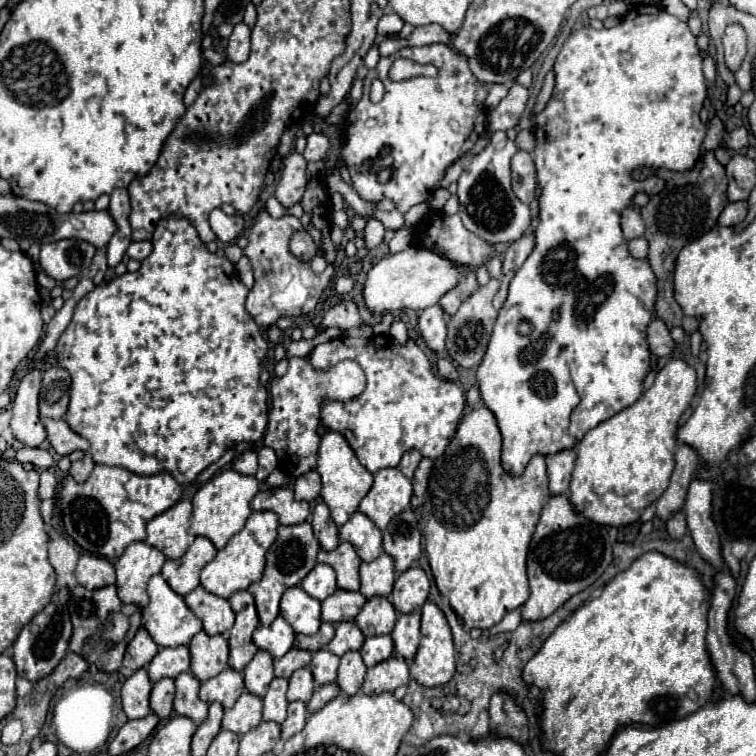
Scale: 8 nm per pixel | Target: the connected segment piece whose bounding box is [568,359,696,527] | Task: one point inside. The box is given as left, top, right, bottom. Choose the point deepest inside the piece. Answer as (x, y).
(624, 464)

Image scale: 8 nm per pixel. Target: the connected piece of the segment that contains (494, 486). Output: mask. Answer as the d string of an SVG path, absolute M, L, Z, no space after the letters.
M474 407L470 413L464 415L464 419L458 425L458 431L456 431L452 443L448 445L448 449L444 451L444 455L434 461L434 469L432 469L432 475L430 475L430 481L428 481L428 495L426 495L426 501L422 505L422 525L424 525L424 537L426 537L426 555L428 555L428 561L430 561L430 567L432 567L436 587L450 601L450 607L456 611L456 615L460 615L464 627L468 627L468 629L484 629L486 631L486 629L494 627L496 623L500 623L502 617L508 611L514 611L514 609L518 609L518 607L522 607L526 603L528 593L530 593L528 591L528 577L526 577L528 545L530 545L530 539L534 535L536 523L540 519L540 511L542 511L544 503L548 501L548 475L546 475L544 457L534 455L530 465L526 467L526 471L520 477L512 477L512 475L504 473L504 469L500 465L500 447L502 447L502 437L500 437L494 413L488 407Z

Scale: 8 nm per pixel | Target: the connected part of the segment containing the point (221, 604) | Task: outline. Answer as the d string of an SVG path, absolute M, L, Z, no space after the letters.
M202 585L188 593L184 601L188 609L202 621L208 635L224 633L234 625L234 611L230 609L230 603L218 595L208 593Z

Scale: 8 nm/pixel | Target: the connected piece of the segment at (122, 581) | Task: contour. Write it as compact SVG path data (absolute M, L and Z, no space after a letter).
M138 541L138 543L132 543L126 547L126 551L118 557L116 561L116 587L118 587L118 597L124 601L124 603L136 603L140 607L146 607L148 605L148 593L146 593L146 585L150 581L152 575L160 573L162 565L164 565L166 557L162 551L158 551L156 547L150 547L146 541Z

